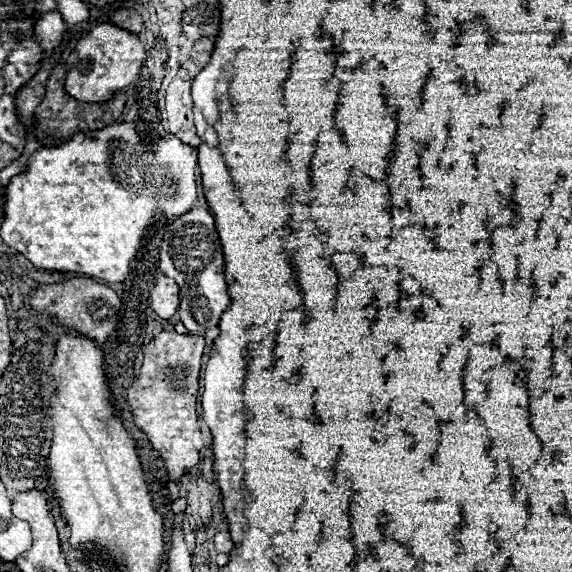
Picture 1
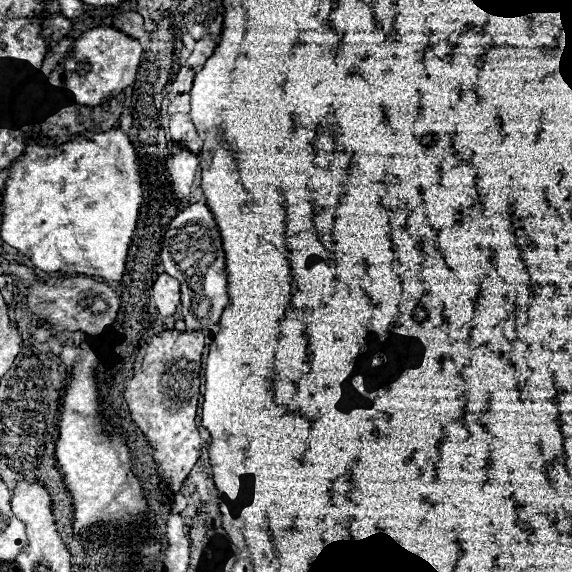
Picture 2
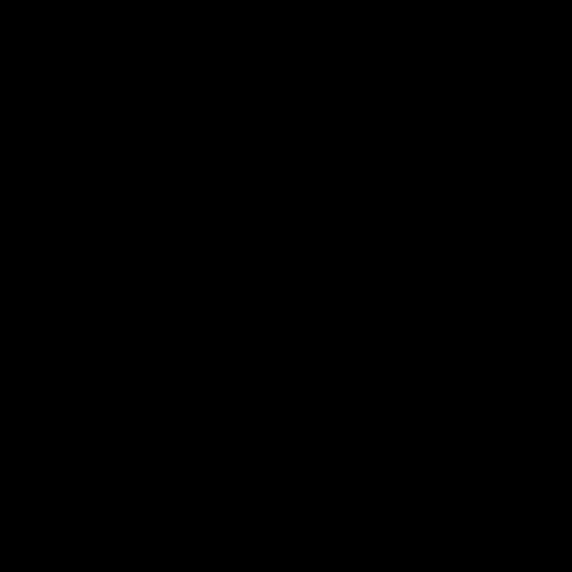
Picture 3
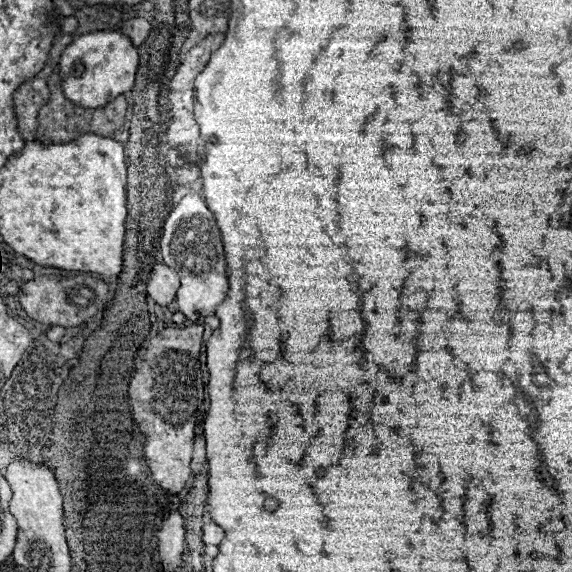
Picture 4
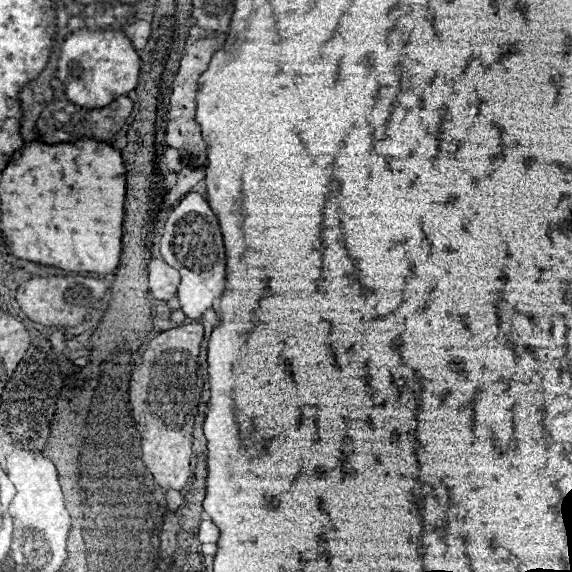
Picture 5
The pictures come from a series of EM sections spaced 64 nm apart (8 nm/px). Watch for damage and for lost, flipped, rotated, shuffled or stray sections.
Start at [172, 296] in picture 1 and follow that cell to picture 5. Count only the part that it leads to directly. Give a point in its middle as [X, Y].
[164, 280]

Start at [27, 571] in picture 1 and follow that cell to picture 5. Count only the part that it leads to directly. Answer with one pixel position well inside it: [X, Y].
[41, 524]

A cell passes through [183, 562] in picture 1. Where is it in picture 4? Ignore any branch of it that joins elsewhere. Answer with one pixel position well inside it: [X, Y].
[171, 538]

